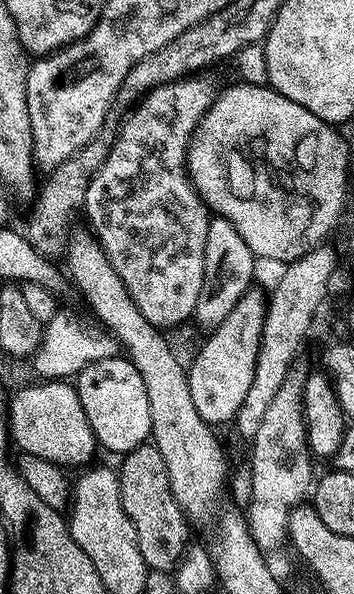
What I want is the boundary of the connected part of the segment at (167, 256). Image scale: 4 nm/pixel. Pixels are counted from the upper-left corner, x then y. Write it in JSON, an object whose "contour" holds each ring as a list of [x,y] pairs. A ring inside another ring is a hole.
{"contour":[[[193,74],[184,77],[183,80],[175,80],[169,84],[160,84],[157,88],[152,88],[145,96],[140,97],[138,103],[127,113],[128,116],[120,124],[120,129],[115,129],[112,137],[112,149],[106,154],[106,158],[102,162],[102,166],[94,174],[94,178],[90,182],[90,186],[86,190],[86,198],[84,199],[83,215],[88,215],[87,227],[96,242],[99,244],[110,266],[114,266],[114,274],[118,274],[118,278],[122,280],[122,286],[126,288],[134,306],[138,306],[138,310],[142,314],[142,318],[146,318],[146,322],[150,322],[157,330],[165,330],[164,328],[176,328],[179,324],[184,324],[193,319],[196,302],[198,300],[198,290],[202,290],[202,278],[204,277],[204,254],[206,252],[206,230],[210,213],[208,205],[204,203],[204,199],[198,195],[196,188],[192,185],[192,181],[188,179],[188,142],[196,133],[196,127],[200,125],[200,119],[206,114],[208,107],[216,100],[218,85],[208,77],[208,74]]]}

